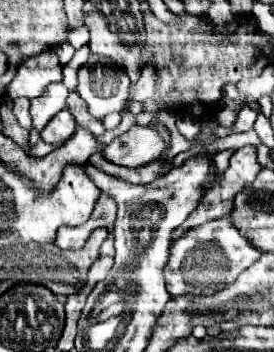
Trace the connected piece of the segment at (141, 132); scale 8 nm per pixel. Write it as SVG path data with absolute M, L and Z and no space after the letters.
M135 124L129 132L117 136L109 146L105 146L103 158L127 168L139 168L153 160L161 160L167 152L169 144L161 134L157 134L157 130Z

